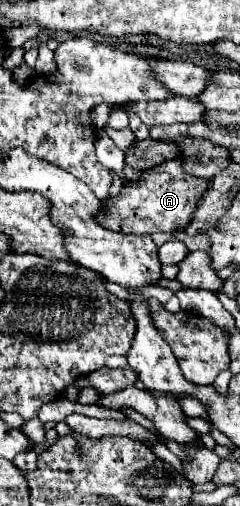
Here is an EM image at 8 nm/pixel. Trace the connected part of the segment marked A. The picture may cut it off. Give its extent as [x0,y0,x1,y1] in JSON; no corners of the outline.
[98,160,208,234]

